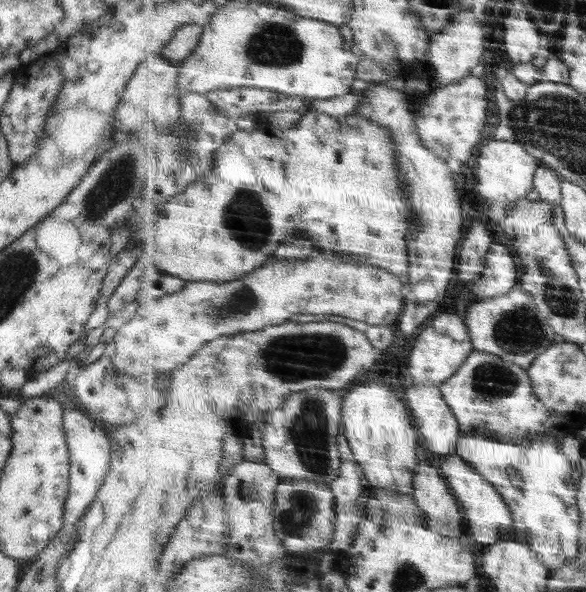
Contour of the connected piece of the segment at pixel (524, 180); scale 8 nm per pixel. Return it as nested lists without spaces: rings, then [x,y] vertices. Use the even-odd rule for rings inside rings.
[[[492,139],[484,145],[479,155],[476,174],[479,179],[478,192],[486,204],[486,214],[490,218],[502,220],[508,218],[521,199],[535,191],[535,178],[542,162],[521,143]]]

